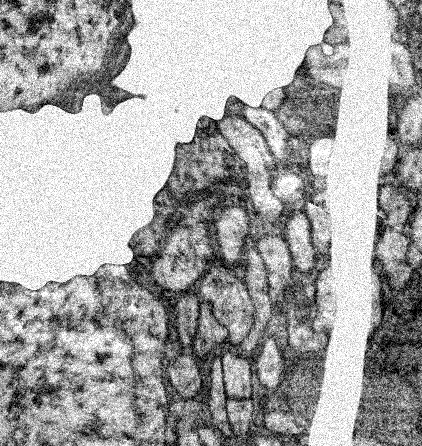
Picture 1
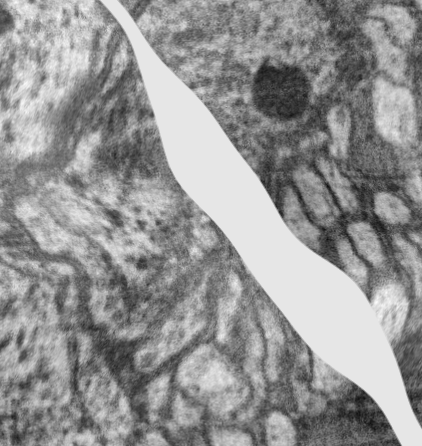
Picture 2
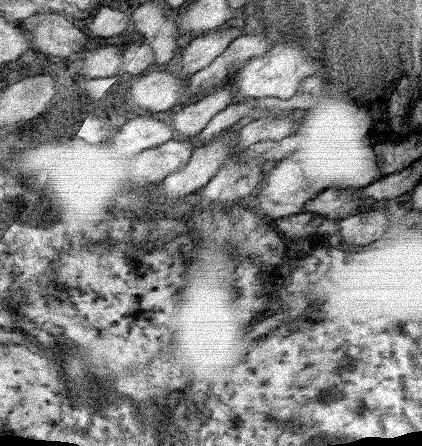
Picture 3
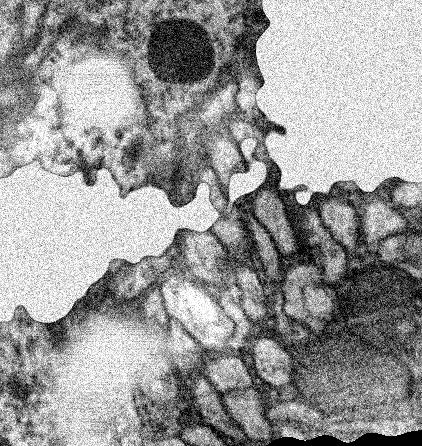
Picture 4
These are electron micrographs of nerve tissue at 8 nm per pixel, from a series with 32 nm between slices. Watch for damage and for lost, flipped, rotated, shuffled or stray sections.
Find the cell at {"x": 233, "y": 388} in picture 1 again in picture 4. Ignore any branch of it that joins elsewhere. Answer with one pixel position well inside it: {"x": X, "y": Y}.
{"x": 230, "y": 372}

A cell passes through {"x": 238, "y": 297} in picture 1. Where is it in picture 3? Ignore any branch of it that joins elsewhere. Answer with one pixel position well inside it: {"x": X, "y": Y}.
{"x": 293, "y": 180}

